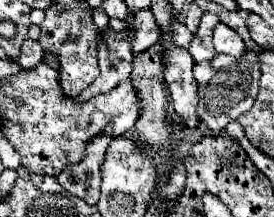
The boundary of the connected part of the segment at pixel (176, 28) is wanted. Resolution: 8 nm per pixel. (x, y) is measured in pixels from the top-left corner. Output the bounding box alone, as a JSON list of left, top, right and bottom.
[171,21,193,47]

